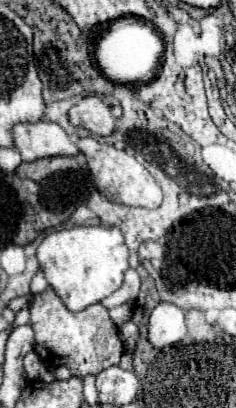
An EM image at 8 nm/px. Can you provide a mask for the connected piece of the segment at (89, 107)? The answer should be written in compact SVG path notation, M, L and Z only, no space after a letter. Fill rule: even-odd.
M96 95L84 97L82 101L78 101L70 111L70 123L74 127L84 127L90 133L96 135L110 135L116 127L116 119L110 113L110 107Z

